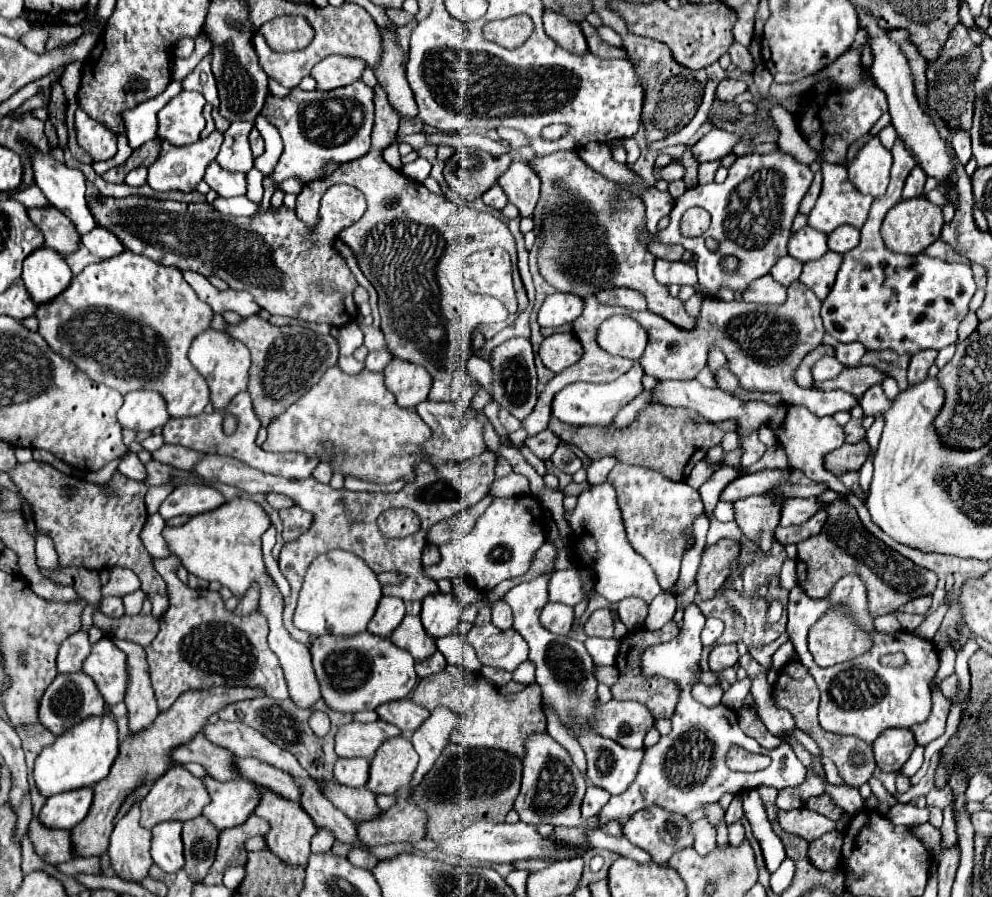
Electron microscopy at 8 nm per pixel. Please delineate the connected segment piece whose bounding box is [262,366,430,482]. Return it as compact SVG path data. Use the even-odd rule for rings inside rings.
M334 366L268 426L268 438L262 448L270 452L304 450L306 454L320 454L322 460L326 460L320 442L332 440L336 446L334 472L340 470L344 476L352 474L372 482L394 482L398 478L412 482L412 466L420 460L420 444L428 438L430 428L416 416L416 410L396 404L394 394L384 386L382 372L362 370L356 376L346 376ZM342 452L346 452L346 456Z

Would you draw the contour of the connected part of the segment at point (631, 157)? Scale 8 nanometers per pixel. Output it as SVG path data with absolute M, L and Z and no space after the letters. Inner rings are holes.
M626 138L626 140L618 140L618 142L612 142L610 146L616 146L616 144L624 144L624 146L626 146L626 152L628 152L628 164L634 164L634 162L636 162L636 158L640 156L638 144L636 144L632 138Z

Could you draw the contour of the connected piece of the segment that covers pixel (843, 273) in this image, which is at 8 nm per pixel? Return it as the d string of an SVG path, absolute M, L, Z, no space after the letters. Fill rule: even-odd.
M898 136L892 148L894 166L886 196L872 202L860 244L844 254L836 284L822 302L822 320L828 334L840 342L862 342L868 350L892 348L898 354L916 354L924 348L940 350L958 340L958 324L968 314L968 302L976 292L970 264L950 264L926 254L906 256L886 250L880 224L884 214L902 200L902 188L916 166L910 148Z

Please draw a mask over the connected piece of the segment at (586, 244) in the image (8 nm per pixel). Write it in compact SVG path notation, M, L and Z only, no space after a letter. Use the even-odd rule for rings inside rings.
M554 152L548 156L534 156L530 162L532 170L542 180L542 194L534 218L538 222L538 268L542 278L554 286L558 292L570 292L580 298L588 294L598 294L600 290L610 288L632 288L644 294L648 302L648 310L664 316L672 324L688 330L694 326L694 318L690 318L682 306L682 300L672 298L668 286L660 284L654 278L654 256L638 242L638 232L646 226L644 202L632 192L624 190L620 184L606 180L598 172L594 172L576 152Z

